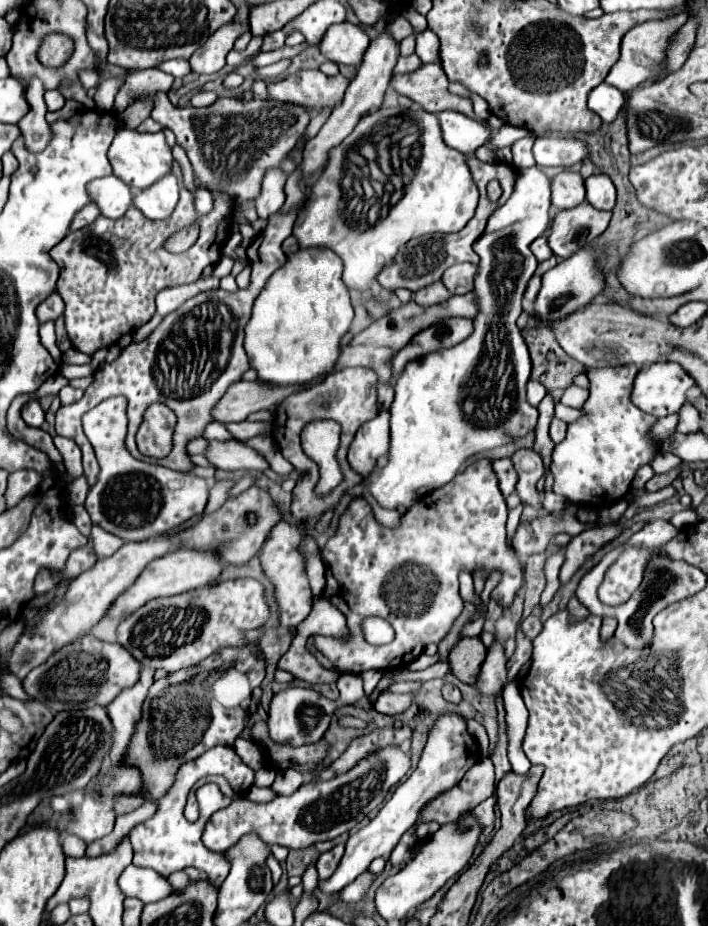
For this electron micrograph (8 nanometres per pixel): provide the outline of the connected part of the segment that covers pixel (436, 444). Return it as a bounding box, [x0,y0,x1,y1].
[366,167,550,509]

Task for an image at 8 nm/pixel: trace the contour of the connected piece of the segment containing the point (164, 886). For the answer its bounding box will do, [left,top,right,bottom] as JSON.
[118,864,176,903]

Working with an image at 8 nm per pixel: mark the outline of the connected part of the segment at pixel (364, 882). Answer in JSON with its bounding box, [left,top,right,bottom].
[340,873,376,905]

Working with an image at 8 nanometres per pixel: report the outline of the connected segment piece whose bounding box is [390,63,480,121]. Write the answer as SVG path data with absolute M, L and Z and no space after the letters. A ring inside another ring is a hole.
M440 63L422 65L412 73L394 73L390 85L400 95L410 97L428 113L442 113L446 109L458 111L480 121L472 111L472 101L448 91L448 77Z

